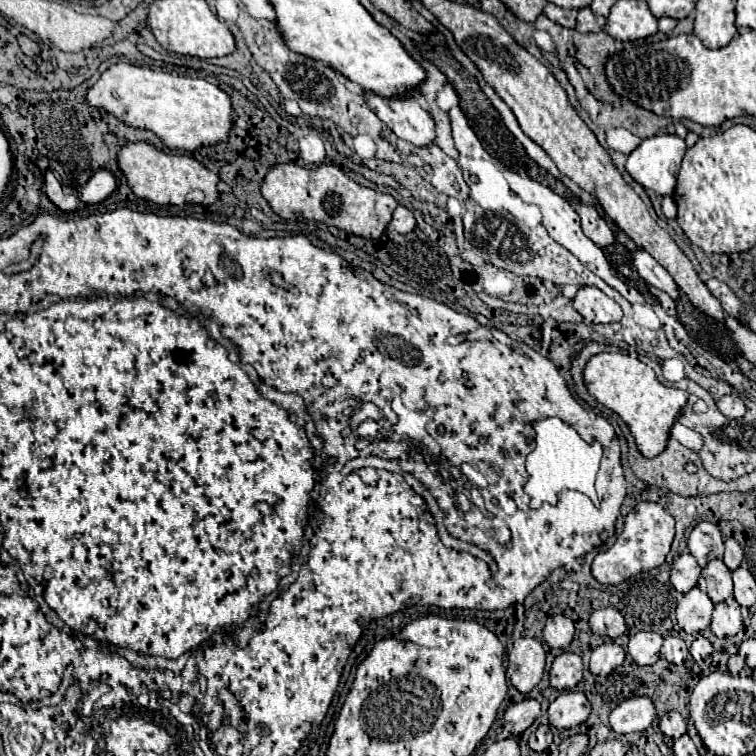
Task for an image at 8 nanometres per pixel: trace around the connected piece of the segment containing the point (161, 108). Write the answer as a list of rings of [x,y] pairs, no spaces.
[[[117,62],[101,74],[95,86],[87,92],[87,104],[117,116],[127,126],[153,130],[171,150],[193,152],[201,146],[229,142],[235,124],[231,116],[231,96],[215,84],[209,84],[203,78],[173,76],[169,72],[155,72],[127,62]]]

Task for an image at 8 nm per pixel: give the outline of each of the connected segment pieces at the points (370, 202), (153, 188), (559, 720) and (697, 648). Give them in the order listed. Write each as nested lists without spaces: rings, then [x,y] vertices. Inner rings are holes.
[[[277,164],[269,168],[261,182],[261,194],[281,218],[303,216],[309,220],[319,220],[327,226],[341,228],[355,236],[379,240],[385,232],[397,200],[389,194],[375,192],[351,180],[341,168],[333,164],[323,164],[319,168],[301,168],[297,164]]]
[[[147,142],[125,144],[117,154],[117,164],[119,164],[121,172],[125,174],[127,184],[135,192],[135,196],[161,204],[161,206],[167,206],[167,204],[181,206],[181,204],[185,204],[187,194],[193,190],[201,190],[205,194],[205,204],[213,204],[219,196],[219,192],[215,188],[219,178],[215,172],[207,170],[191,156],[165,154],[163,150],[157,150],[155,146],[151,146]]]
[[[563,692],[551,702],[547,716],[555,728],[575,728],[589,718],[591,704],[583,692]]]
[[[697,636],[697,638],[693,640],[693,644],[691,644],[689,652],[691,652],[691,656],[693,656],[699,664],[703,664],[703,662],[705,662],[705,658],[709,658],[709,656],[711,656],[713,646],[711,646],[711,642],[709,642],[705,636]]]

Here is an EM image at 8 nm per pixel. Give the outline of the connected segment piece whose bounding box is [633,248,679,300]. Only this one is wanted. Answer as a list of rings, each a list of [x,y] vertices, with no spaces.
[[[635,248],[633,250],[633,266],[645,282],[657,286],[659,290],[667,292],[673,300],[677,300],[679,292],[677,292],[675,280],[669,276],[669,272],[649,252],[645,252],[643,248]]]

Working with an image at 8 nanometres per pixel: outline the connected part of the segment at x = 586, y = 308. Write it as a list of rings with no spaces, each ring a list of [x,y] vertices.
[[[581,286],[573,308],[585,318],[585,324],[609,324],[623,318],[621,306],[595,286]]]

